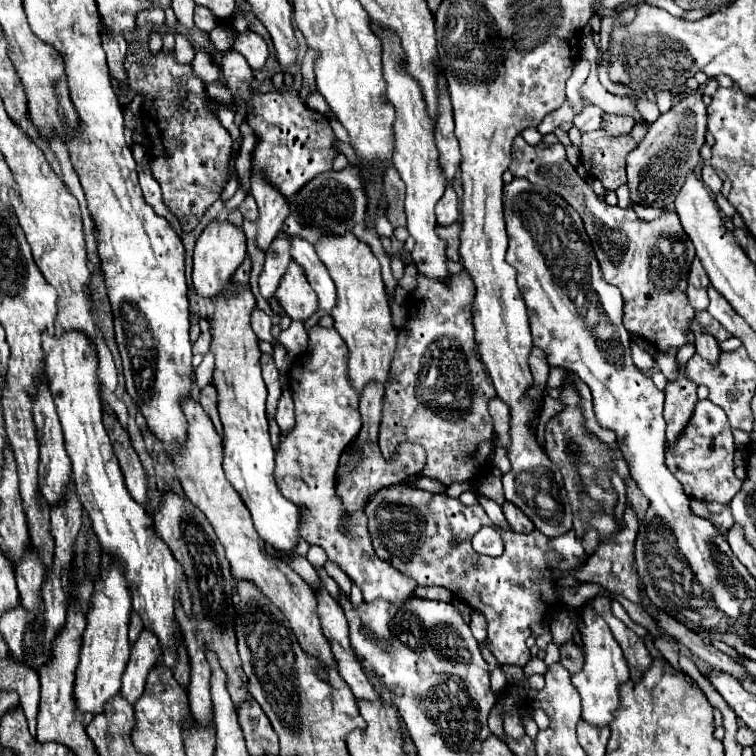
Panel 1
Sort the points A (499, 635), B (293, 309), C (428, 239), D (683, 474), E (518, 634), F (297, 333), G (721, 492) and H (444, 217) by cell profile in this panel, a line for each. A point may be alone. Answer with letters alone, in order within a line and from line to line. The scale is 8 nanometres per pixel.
A E
B
C
D G
F
H

